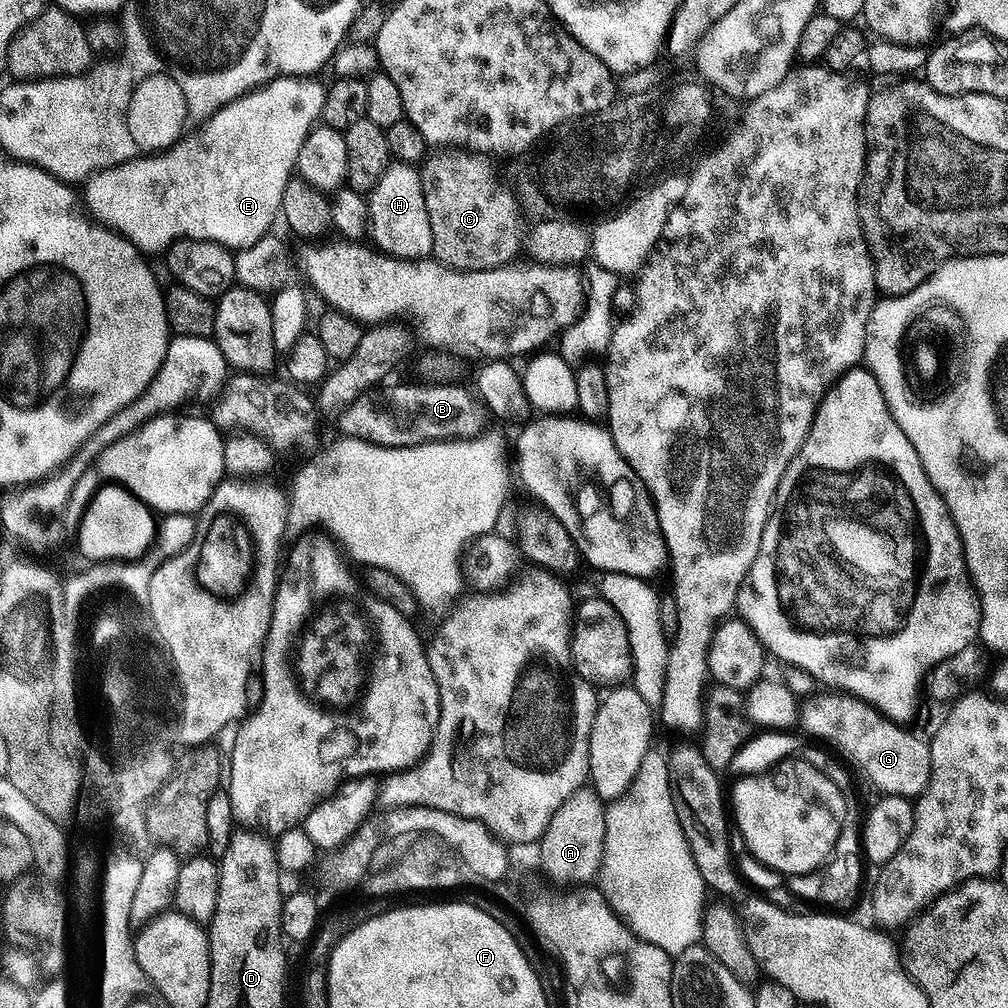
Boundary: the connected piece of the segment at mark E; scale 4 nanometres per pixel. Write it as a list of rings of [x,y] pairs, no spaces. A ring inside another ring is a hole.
[[[311,75],[278,76],[275,80],[270,80],[267,84],[260,85],[259,88],[253,88],[252,91],[247,92],[244,96],[240,96],[237,100],[232,100],[226,106],[222,106],[215,114],[207,117],[203,124],[177,140],[171,148],[159,154],[149,154],[143,158],[128,160],[124,164],[117,166],[117,168],[107,168],[93,177],[89,177],[86,182],[86,187],[88,187],[87,211],[100,223],[115,228],[135,248],[139,248],[145,253],[156,252],[159,248],[160,251],[166,250],[175,240],[183,239],[213,240],[216,244],[223,244],[229,250],[253,248],[254,245],[261,243],[267,237],[264,235],[271,230],[272,223],[278,220],[281,215],[282,190],[286,190],[286,182],[296,172],[296,159],[298,158],[298,150],[302,150],[302,142],[306,139],[308,133],[317,127],[318,121],[321,119],[324,111],[325,91],[325,85],[323,83],[320,85],[316,78]],[[112,192],[120,192],[120,196],[116,196],[116,200],[112,200]]]

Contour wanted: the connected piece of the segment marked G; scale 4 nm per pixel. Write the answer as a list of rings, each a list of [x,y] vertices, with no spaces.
[[[817,695],[803,701],[798,714],[802,728],[804,724],[810,735],[821,736],[825,740],[821,741],[835,749],[857,773],[860,771],[877,788],[877,793],[885,796],[919,797],[930,782],[932,762],[929,741],[899,728],[899,723],[887,718],[878,708],[857,696],[828,695],[832,696]]]

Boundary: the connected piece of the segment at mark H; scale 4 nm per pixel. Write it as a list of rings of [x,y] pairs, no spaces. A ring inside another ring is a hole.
[[[393,161],[380,176],[366,198],[368,204],[368,234],[371,243],[385,255],[404,260],[429,257],[433,248],[429,215],[422,194],[420,173],[411,163]]]

